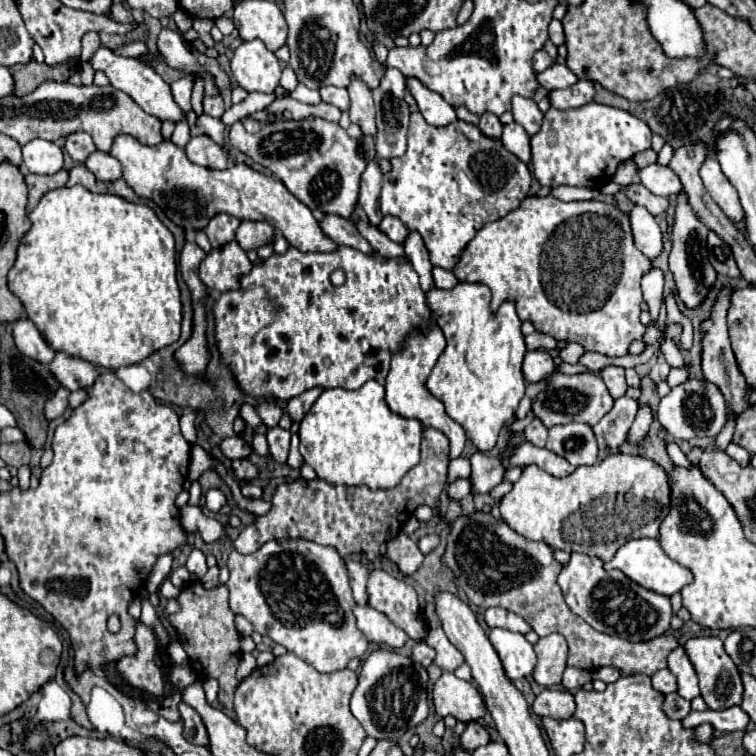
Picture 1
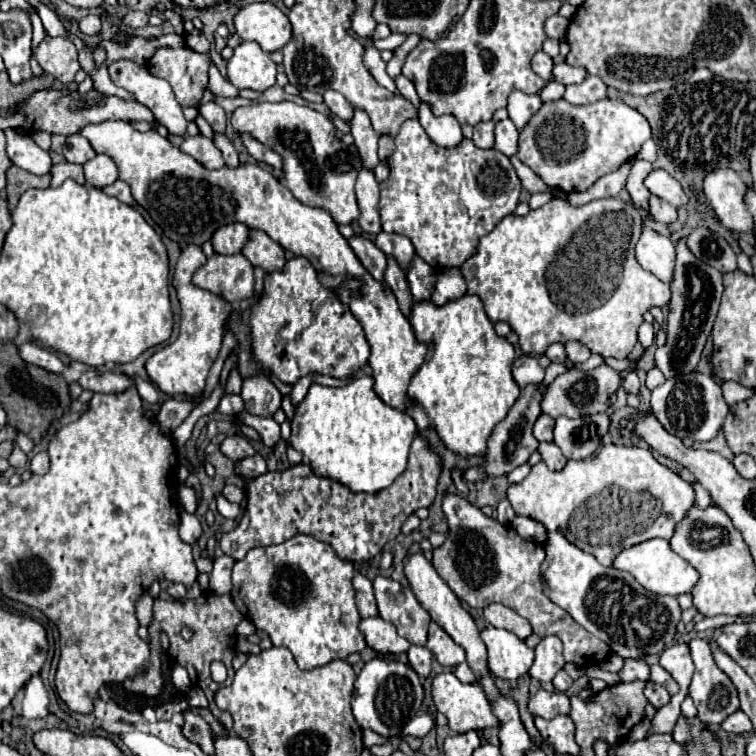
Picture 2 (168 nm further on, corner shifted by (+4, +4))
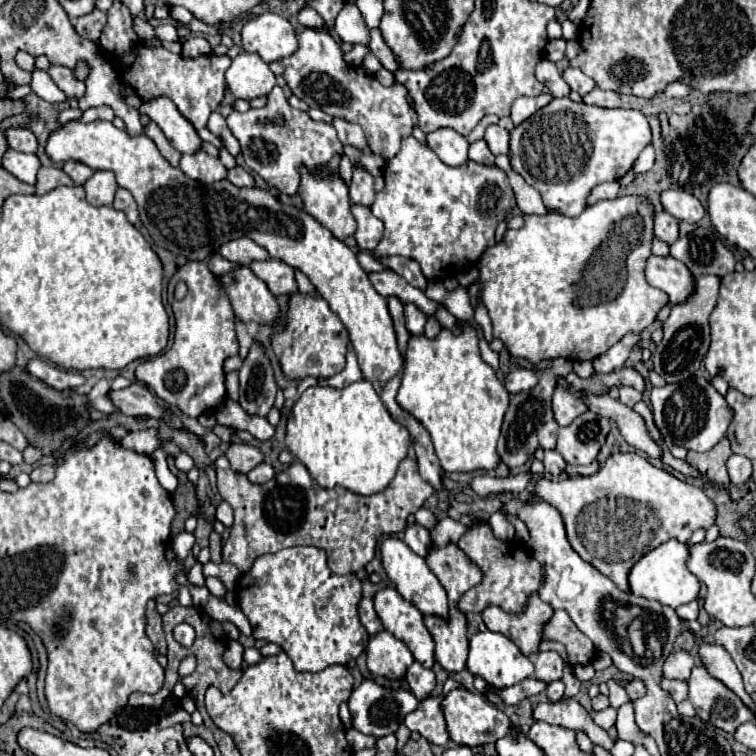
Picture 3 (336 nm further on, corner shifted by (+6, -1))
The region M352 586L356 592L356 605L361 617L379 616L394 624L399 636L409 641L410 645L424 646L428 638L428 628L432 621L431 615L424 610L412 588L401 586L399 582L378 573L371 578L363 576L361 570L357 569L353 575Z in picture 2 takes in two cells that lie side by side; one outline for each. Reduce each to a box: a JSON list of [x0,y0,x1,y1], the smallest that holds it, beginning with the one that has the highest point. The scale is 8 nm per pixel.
[[352,569,378,617],[372,573,432,646]]

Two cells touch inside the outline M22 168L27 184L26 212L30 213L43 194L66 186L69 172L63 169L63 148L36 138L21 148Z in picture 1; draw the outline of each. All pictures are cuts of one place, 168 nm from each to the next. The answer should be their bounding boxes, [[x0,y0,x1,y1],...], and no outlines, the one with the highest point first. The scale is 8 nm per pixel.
[[21,138,63,175],[23,169,69,213]]

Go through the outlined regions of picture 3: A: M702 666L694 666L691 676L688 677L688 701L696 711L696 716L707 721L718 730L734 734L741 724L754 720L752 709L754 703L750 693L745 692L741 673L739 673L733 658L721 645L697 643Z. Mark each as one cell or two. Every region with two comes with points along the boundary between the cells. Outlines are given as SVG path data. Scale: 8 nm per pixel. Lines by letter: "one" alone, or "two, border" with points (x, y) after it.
A: two, border (702, 665), (713, 677), (730, 688), (751, 709)

